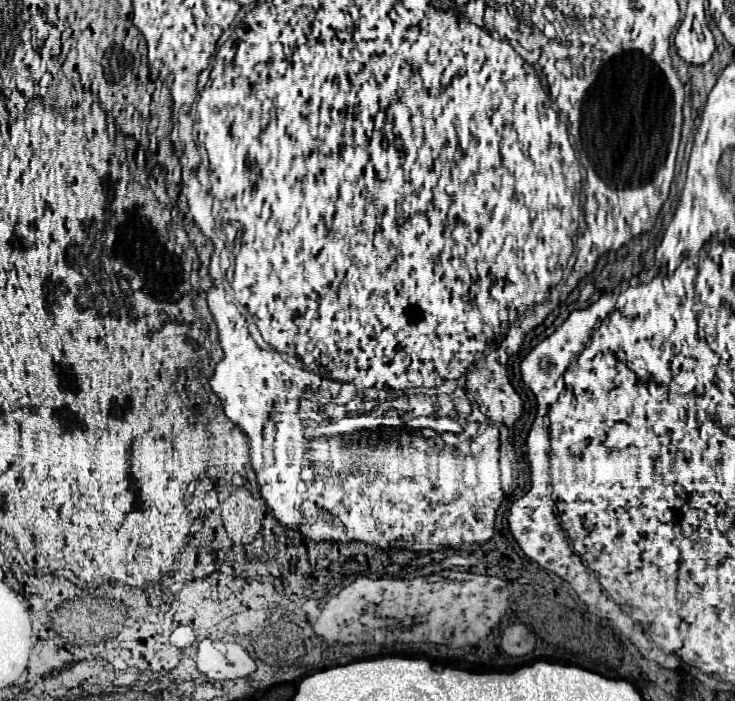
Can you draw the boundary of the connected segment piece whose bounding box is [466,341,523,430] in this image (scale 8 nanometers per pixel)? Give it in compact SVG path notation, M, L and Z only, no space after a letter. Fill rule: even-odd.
M499 341L489 355L472 367L472 371L466 377L466 390L477 401L480 410L491 421L498 422L511 430L522 415L523 401L516 393L507 376L509 357L509 351L503 347L502 341Z

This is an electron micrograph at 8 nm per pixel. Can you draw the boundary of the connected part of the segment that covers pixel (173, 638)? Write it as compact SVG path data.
M178 627L178 629L174 629L172 635L170 635L170 643L176 645L178 649L190 647L190 645L194 643L194 639L196 639L196 635L194 635L194 631L192 631L190 627Z

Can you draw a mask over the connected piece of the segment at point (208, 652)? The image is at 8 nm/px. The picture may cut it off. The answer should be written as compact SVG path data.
M210 639L198 643L196 667L208 679L216 681L248 677L256 671L256 663L238 643L222 643Z

